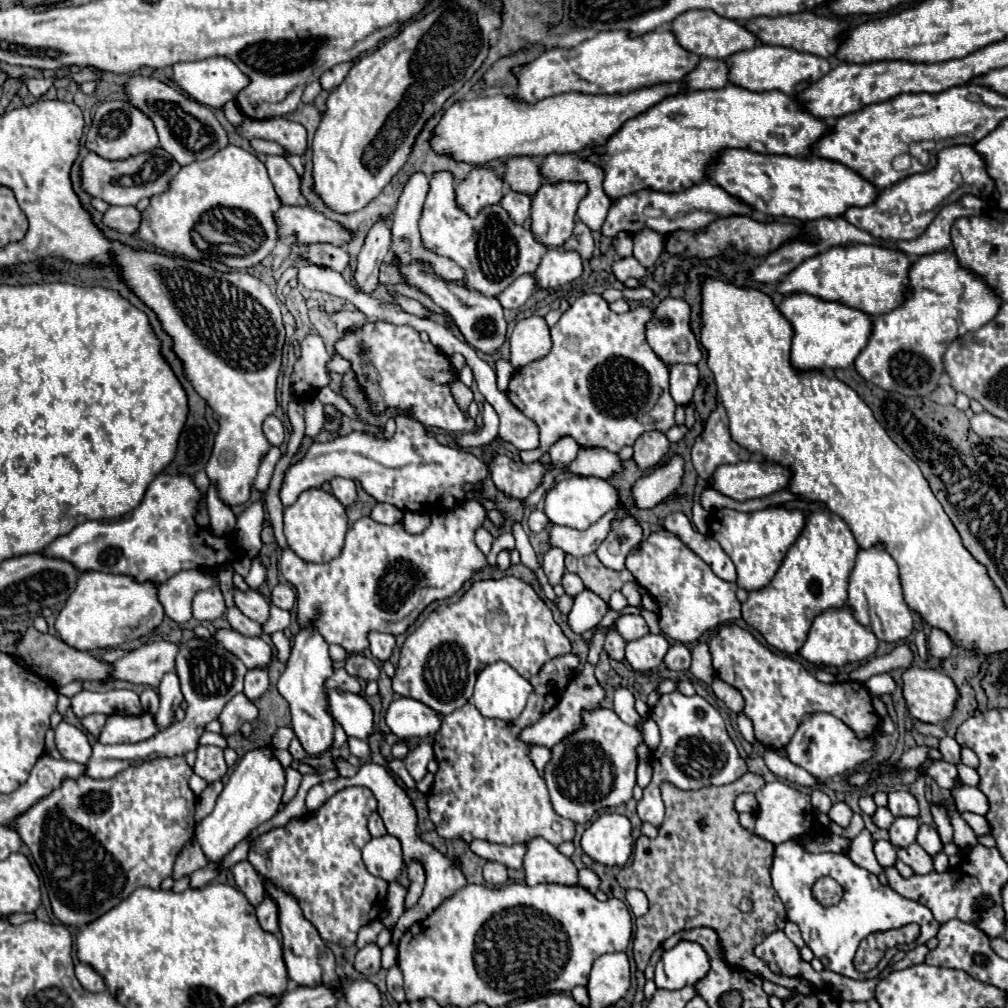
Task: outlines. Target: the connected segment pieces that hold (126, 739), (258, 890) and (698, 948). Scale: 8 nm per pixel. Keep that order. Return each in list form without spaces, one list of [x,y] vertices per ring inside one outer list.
[[[150,713],[140,715],[108,715],[100,743],[138,743],[158,733]]]
[[[240,861],[240,863],[232,865],[230,871],[234,875],[234,881],[236,881],[238,889],[256,907],[262,901],[262,897],[264,897],[264,881],[256,873],[256,869],[252,867],[252,863],[250,861]]]
[[[680,941],[664,951],[656,965],[654,981],[660,989],[682,989],[684,985],[700,981],[708,969],[708,953],[704,953],[704,947],[694,941]]]

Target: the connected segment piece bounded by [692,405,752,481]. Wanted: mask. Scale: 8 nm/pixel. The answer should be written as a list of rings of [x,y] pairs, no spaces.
[[[718,405],[704,425],[704,431],[692,447],[692,463],[700,479],[710,479],[712,471],[722,463],[748,461],[752,455],[732,441],[728,431],[728,415],[722,405]]]

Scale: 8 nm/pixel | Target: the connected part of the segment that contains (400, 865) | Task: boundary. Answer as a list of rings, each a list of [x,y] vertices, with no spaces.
[[[392,835],[372,837],[362,849],[362,859],[364,859],[366,869],[372,875],[382,877],[388,883],[396,881],[400,873],[404,871],[404,857],[402,857],[400,841]]]

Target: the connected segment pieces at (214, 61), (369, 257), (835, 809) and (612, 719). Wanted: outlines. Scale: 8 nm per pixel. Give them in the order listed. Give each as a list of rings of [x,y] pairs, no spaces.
[[[208,57],[204,61],[176,63],[172,67],[172,79],[198,103],[206,107],[222,107],[230,99],[234,99],[246,85],[248,77],[238,69],[238,65],[228,57]]]
[[[378,221],[366,237],[366,243],[358,255],[358,265],[354,271],[356,287],[362,293],[372,293],[378,287],[380,265],[386,263],[390,245],[392,245],[392,237],[390,237],[388,225],[384,221]]]
[[[836,803],[836,805],[832,805],[828,817],[834,823],[838,823],[840,827],[848,827],[850,825],[850,819],[852,819],[852,811],[850,811],[850,807],[846,803]]]
[[[584,709],[580,729],[550,749],[552,757],[544,769],[544,781],[558,815],[572,823],[588,823],[596,811],[618,807],[632,799],[638,767],[636,745],[644,741],[644,721],[646,717],[640,725],[626,725],[612,709]]]

